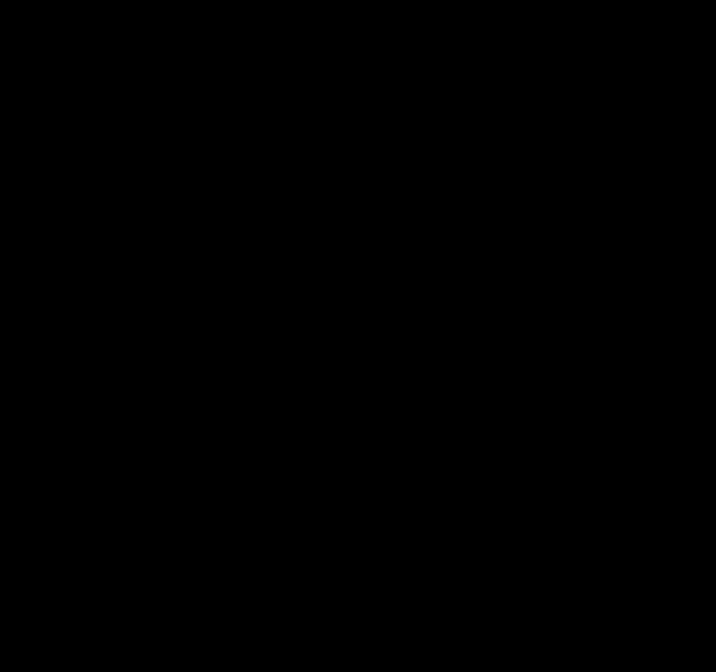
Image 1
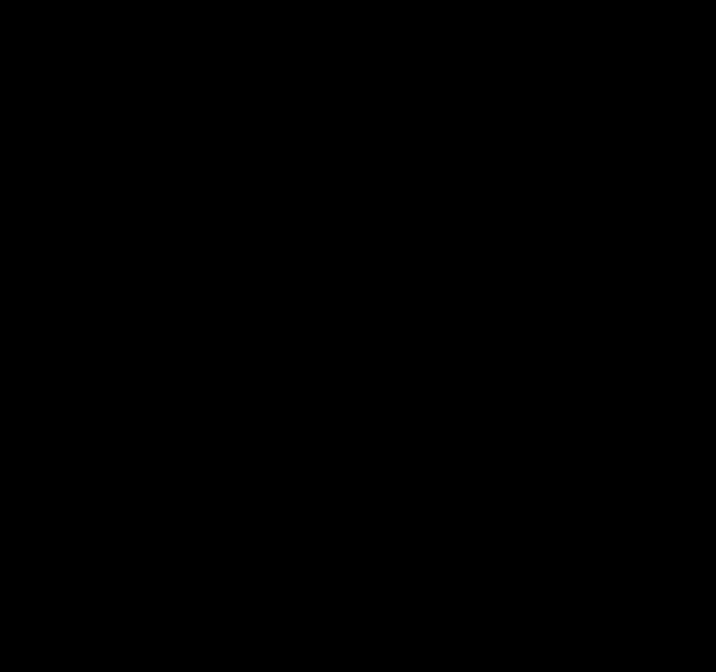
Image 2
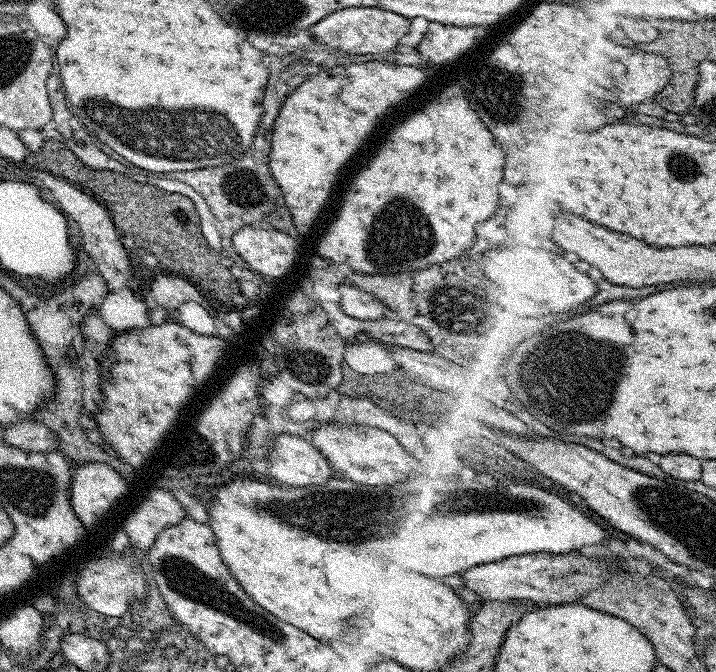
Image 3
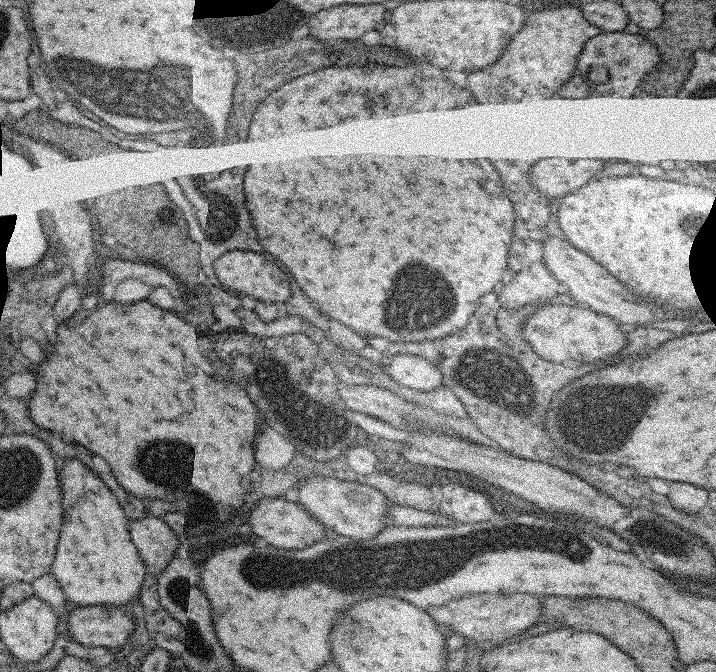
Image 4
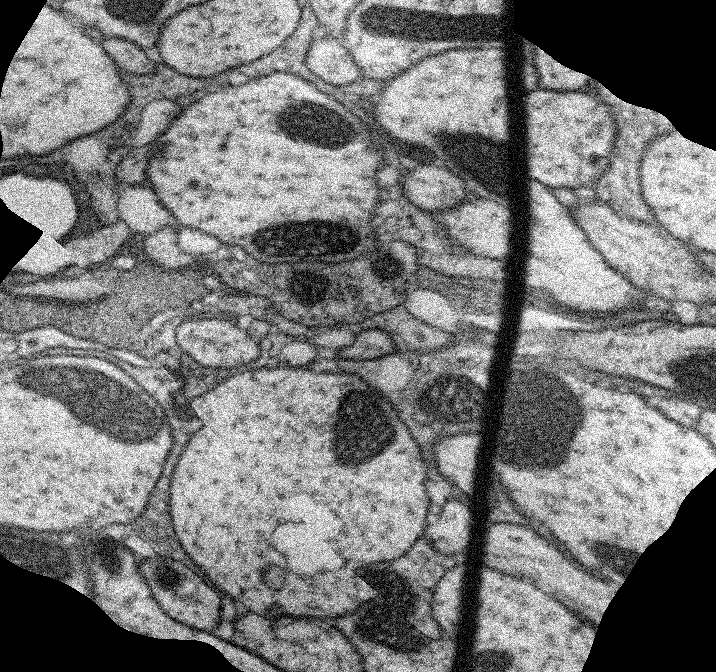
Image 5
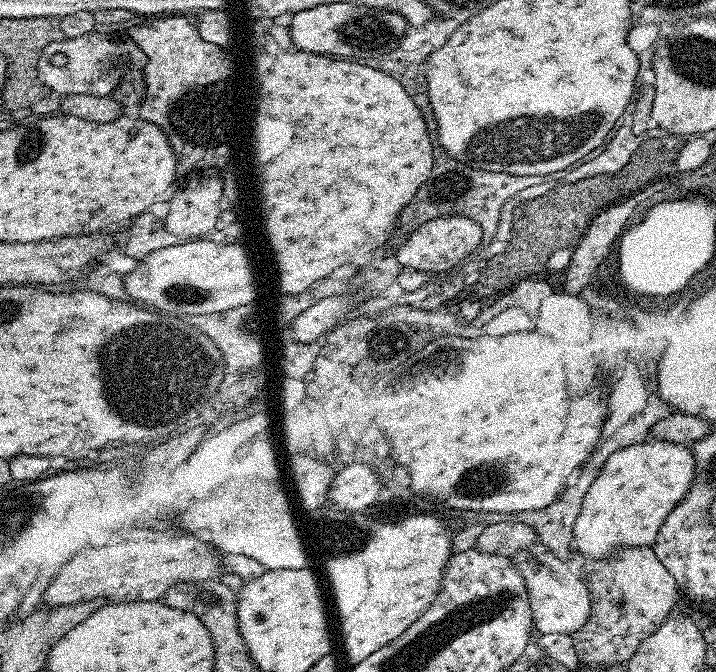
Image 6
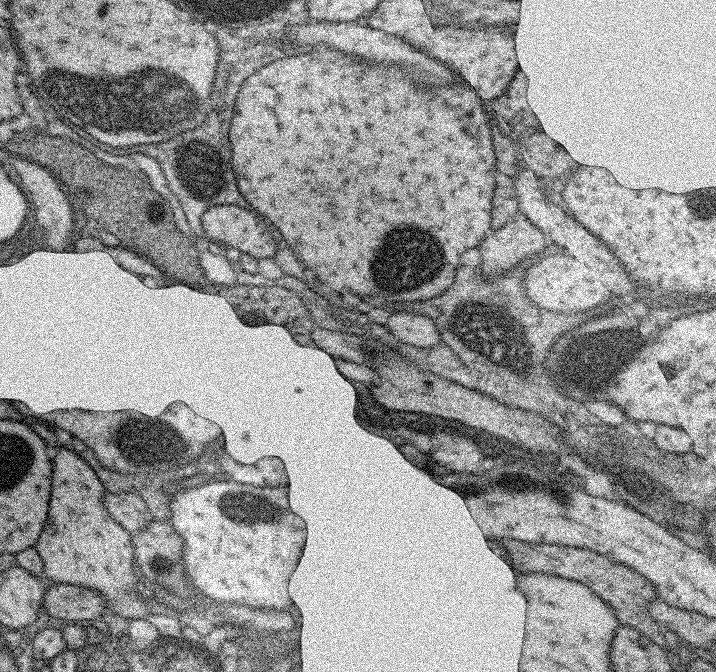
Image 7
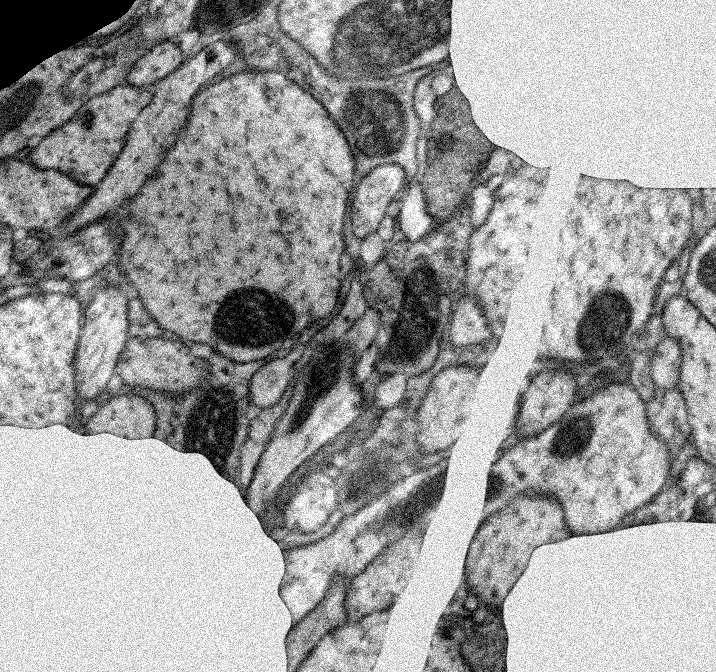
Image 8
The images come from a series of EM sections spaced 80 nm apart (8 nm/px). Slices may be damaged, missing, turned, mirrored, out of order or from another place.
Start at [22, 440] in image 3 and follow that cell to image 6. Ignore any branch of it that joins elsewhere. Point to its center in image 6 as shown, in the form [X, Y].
[674, 428]

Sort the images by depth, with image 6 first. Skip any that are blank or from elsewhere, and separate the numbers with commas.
6, 5, 3, 4, 7, 8

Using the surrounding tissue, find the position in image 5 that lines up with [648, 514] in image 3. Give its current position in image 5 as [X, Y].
[679, 353]

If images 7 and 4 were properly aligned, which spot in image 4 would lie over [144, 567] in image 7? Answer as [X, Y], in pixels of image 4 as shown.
[157, 592]

